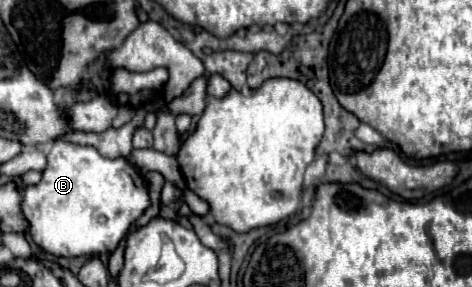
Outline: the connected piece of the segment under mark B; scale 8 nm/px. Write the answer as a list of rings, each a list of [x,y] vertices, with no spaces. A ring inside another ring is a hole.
[[[56,140],[48,152],[48,166],[42,172],[42,180],[36,186],[26,186],[24,190],[22,214],[28,220],[28,236],[32,244],[36,244],[42,252],[62,258],[78,258],[114,252],[122,238],[130,232],[130,226],[146,212],[148,206],[148,184],[138,168],[128,160],[110,160],[92,146]]]

